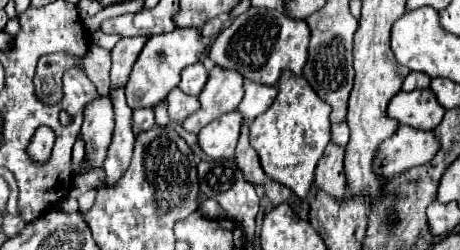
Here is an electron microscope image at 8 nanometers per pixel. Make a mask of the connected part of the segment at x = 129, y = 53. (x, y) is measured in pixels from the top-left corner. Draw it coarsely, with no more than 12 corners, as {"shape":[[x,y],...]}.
{"shape":[[146,36],[122,38],[112,48],[112,88],[124,86]]}

